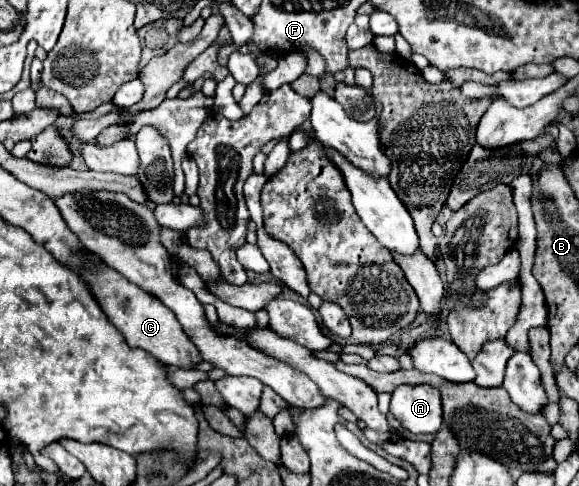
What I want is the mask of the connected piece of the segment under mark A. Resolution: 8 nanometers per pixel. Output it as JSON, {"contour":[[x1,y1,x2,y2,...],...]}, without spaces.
{"contour":[[397,386,391,392,391,414,413,434,437,434,443,422,439,390,433,386]]}

